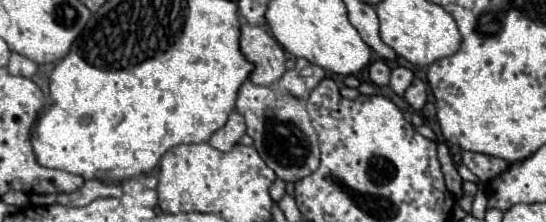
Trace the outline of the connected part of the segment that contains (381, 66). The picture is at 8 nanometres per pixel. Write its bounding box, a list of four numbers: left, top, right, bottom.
[369,60,391,86]

